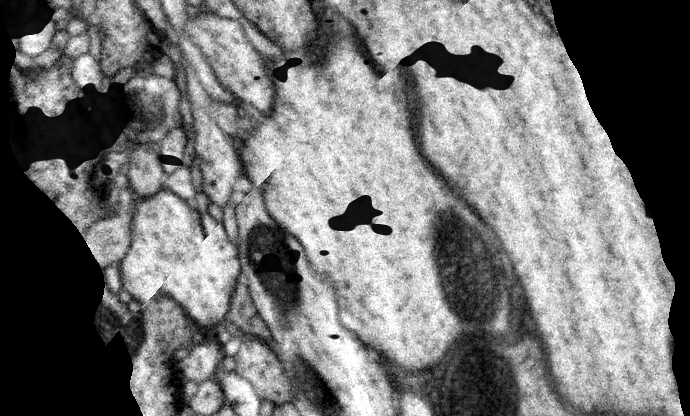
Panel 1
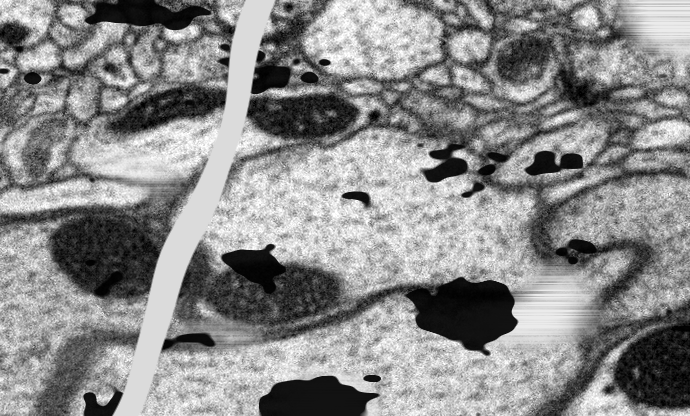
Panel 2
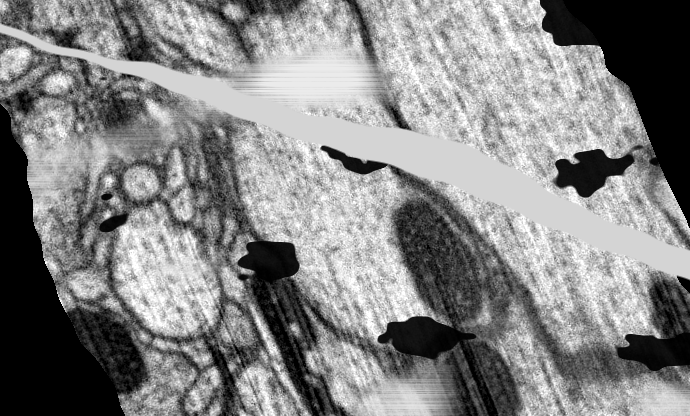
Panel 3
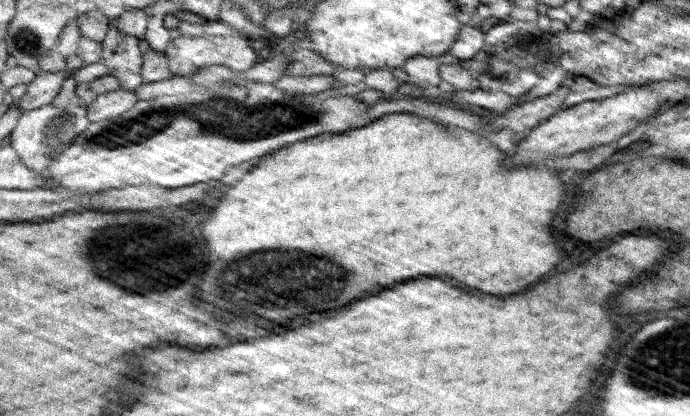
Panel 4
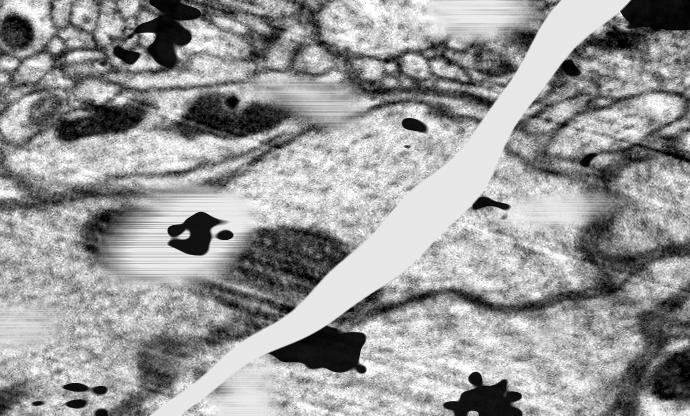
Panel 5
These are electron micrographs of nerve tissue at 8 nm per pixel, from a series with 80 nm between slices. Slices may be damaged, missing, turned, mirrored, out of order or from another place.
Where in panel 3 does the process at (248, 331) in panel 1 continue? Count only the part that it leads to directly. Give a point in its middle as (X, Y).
(236, 330)

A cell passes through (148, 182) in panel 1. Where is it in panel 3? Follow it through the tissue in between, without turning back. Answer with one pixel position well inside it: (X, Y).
(139, 182)

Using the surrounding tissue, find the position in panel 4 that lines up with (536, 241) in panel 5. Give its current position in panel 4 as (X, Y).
(517, 221)

